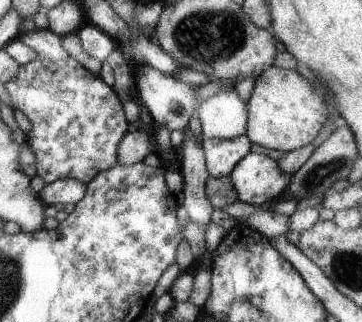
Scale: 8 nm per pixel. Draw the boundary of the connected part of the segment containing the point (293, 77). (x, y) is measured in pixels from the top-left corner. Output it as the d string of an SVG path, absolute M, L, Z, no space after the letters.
M272 66L256 78L247 103L247 132L252 144L293 152L311 144L329 121L329 108L312 83L296 70Z

